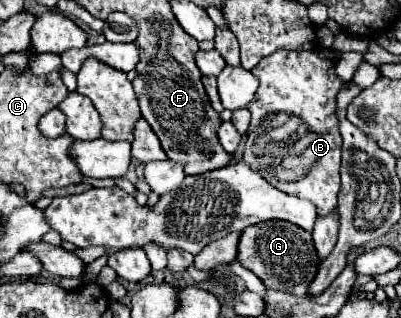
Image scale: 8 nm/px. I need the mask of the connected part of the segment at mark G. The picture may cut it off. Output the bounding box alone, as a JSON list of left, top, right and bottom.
[237,220,319,296]

